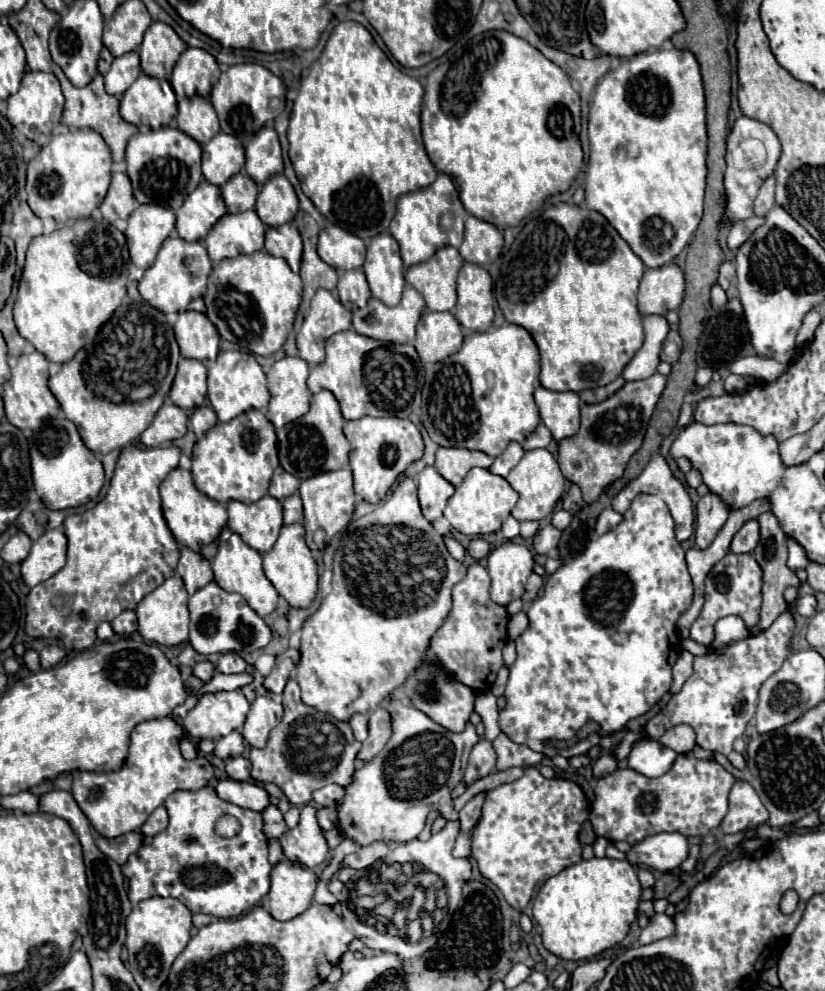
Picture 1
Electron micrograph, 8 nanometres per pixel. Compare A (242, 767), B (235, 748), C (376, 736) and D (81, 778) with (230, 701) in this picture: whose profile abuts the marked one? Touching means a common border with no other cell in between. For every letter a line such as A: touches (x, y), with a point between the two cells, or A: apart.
A: apart
B: touches (227, 733)
C: apart
D: touches (183, 727)

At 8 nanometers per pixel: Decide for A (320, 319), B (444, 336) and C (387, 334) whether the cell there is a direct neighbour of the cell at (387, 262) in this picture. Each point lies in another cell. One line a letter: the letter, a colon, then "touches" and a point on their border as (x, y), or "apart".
A: apart
B: apart
C: touches (389, 305)

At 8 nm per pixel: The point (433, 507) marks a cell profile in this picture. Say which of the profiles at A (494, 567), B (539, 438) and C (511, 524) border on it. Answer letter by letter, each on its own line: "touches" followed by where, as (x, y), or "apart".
A: apart
B: apart
C: apart

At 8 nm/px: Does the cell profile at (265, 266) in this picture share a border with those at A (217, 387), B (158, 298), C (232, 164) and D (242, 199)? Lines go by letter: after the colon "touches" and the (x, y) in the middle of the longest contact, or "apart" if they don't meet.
A: touches (247, 351)
B: touches (208, 280)
C: apart
D: apart

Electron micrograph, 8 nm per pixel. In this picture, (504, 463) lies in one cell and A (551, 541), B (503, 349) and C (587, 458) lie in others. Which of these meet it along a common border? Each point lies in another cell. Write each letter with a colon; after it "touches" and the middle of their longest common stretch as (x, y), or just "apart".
A: apart
B: touches (506, 447)
C: apart

